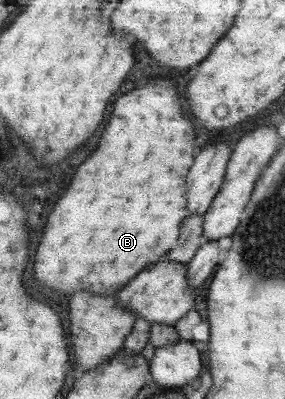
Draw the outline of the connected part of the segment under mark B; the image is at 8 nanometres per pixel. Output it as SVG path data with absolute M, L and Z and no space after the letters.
M166 77L152 79L144 87L114 99L98 147L78 167L76 177L55 204L56 209L54 205L52 215L47 216L33 264L40 283L56 289L64 297L70 297L80 289L114 295L148 264L167 260L166 253L177 245L180 221L186 217L184 177L194 159L194 125L178 103L176 85Z

